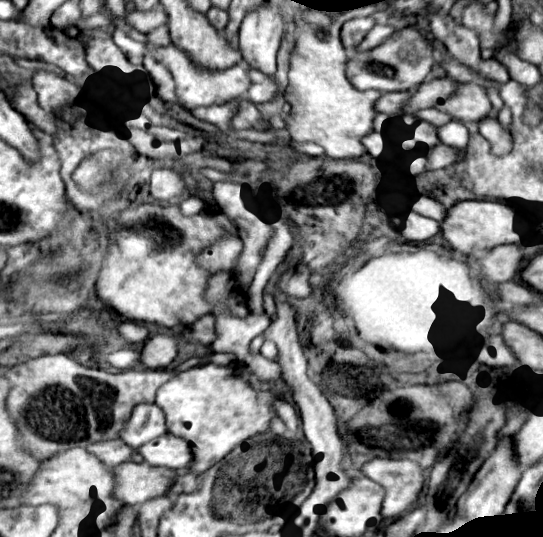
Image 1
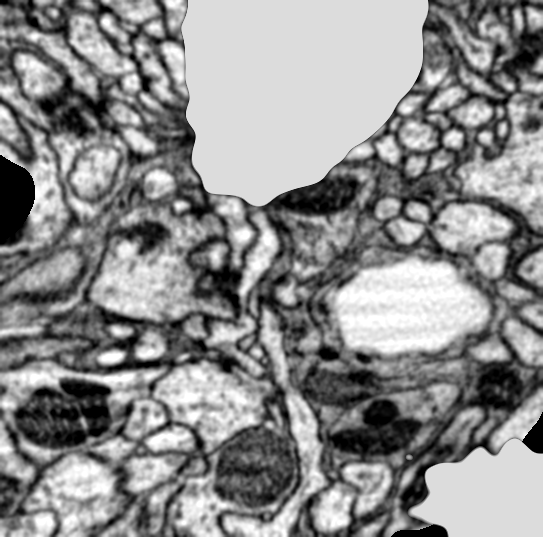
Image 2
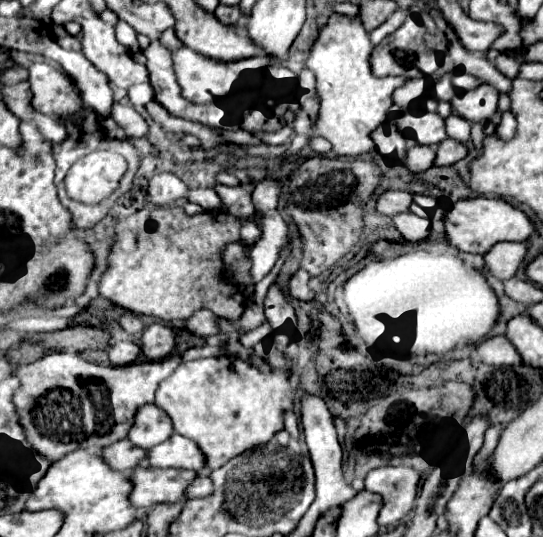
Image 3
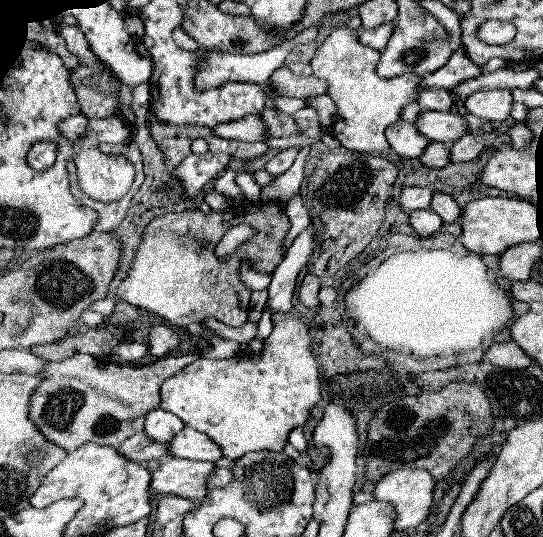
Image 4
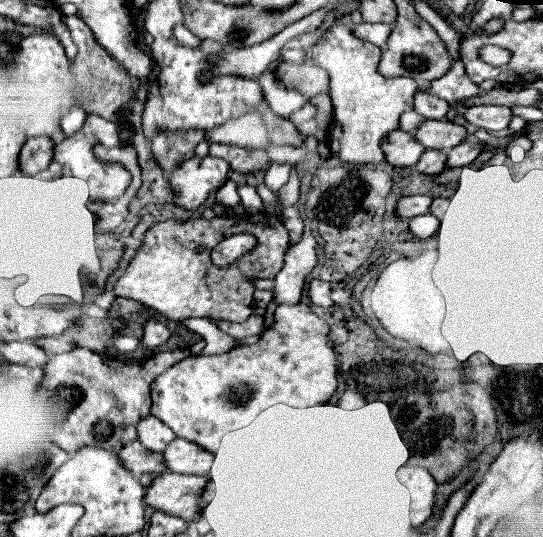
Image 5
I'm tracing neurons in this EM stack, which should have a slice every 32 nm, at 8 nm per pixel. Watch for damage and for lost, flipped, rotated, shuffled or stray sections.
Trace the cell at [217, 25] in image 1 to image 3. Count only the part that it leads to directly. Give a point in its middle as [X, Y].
[229, 16]

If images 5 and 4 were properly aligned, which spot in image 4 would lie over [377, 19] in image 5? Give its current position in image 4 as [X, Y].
[378, 22]

